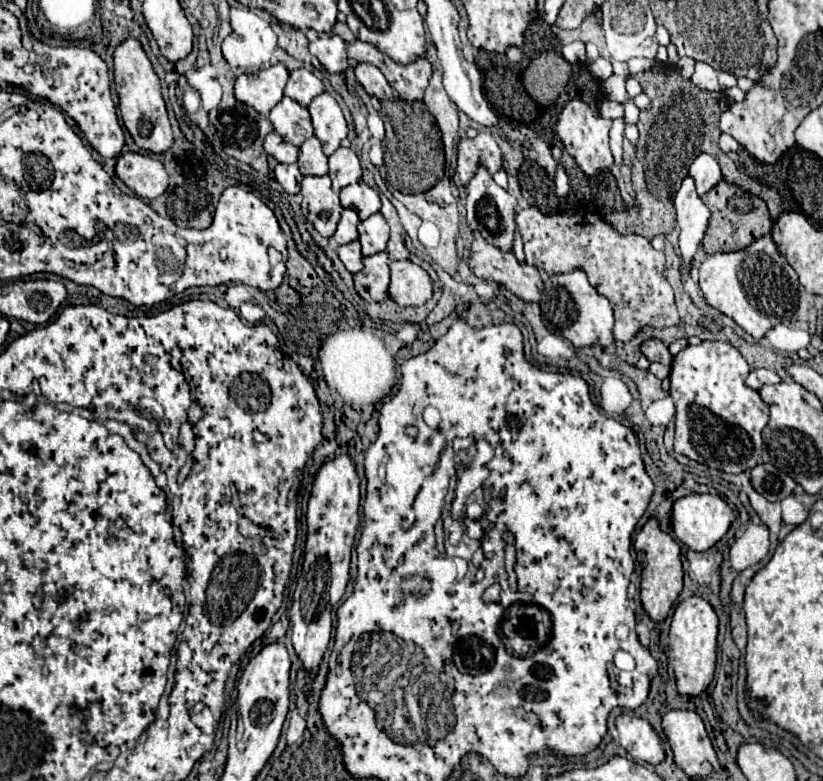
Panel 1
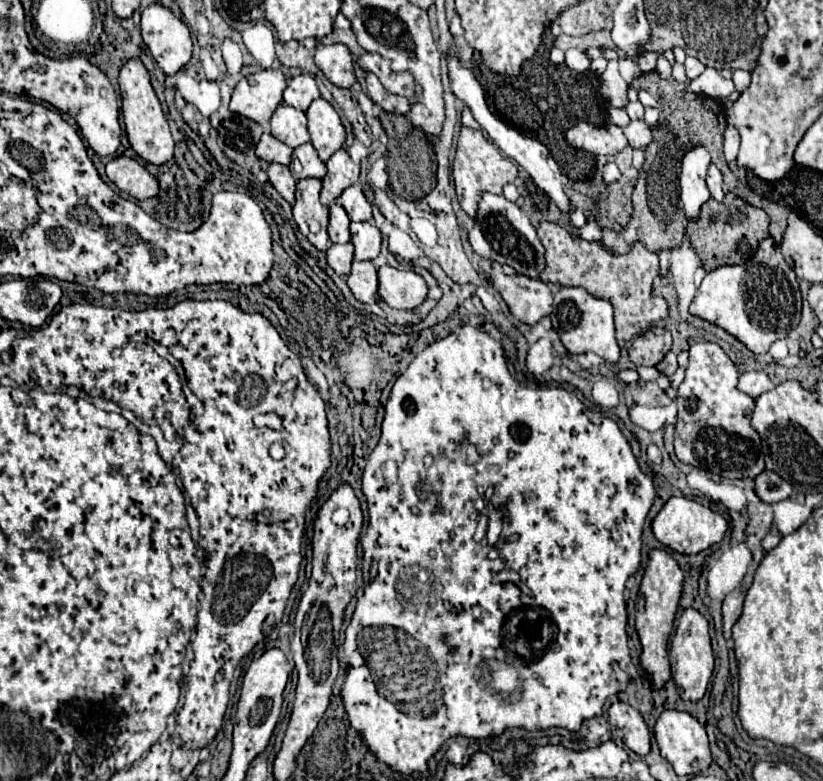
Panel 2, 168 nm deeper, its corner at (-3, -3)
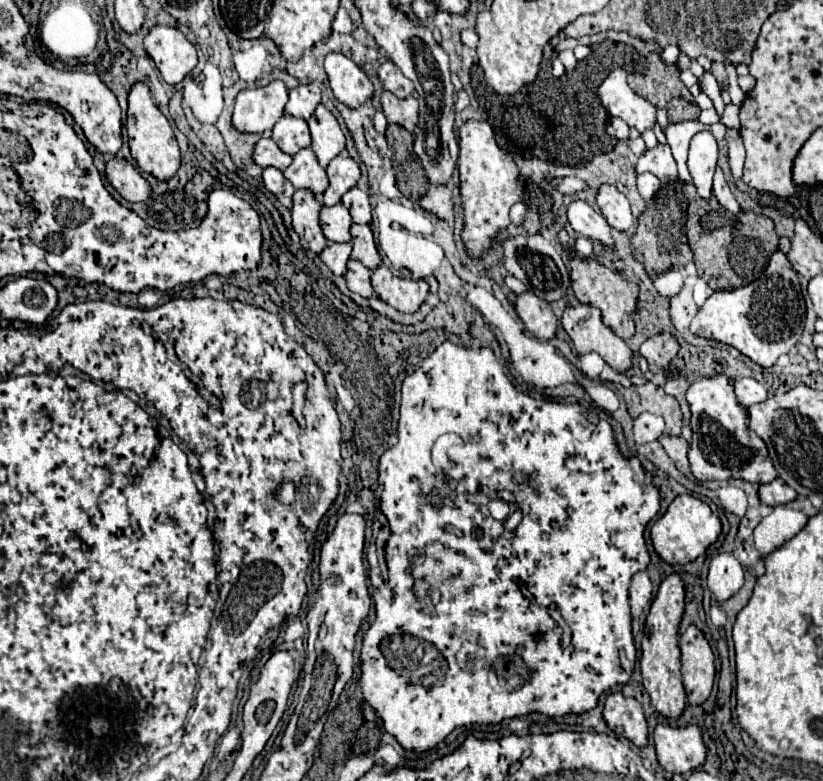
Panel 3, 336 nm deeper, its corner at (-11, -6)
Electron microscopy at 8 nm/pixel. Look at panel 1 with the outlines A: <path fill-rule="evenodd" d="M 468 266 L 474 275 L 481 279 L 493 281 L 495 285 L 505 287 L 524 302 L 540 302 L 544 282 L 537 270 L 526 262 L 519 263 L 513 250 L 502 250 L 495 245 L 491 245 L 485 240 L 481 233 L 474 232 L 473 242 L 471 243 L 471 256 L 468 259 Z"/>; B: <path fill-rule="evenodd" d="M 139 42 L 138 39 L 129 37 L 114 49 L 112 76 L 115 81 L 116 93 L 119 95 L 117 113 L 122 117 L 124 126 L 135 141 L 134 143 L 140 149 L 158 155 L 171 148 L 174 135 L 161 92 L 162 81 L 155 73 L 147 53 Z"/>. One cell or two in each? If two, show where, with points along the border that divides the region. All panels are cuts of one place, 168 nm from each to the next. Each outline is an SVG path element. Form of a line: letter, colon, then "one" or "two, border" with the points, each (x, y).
A: one
B: one

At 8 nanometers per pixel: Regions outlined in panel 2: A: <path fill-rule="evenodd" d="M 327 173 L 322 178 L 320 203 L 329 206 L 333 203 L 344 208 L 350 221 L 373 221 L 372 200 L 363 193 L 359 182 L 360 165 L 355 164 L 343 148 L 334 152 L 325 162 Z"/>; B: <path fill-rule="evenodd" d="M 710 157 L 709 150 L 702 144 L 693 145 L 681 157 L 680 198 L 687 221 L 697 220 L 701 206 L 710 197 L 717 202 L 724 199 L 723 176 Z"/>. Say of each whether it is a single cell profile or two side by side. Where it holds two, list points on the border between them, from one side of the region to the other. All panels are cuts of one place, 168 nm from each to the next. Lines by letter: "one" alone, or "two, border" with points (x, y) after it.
A: two, border (358, 181), (352, 183), (335, 202)
B: two, border (710, 162), (707, 166), (704, 180), (711, 196)

